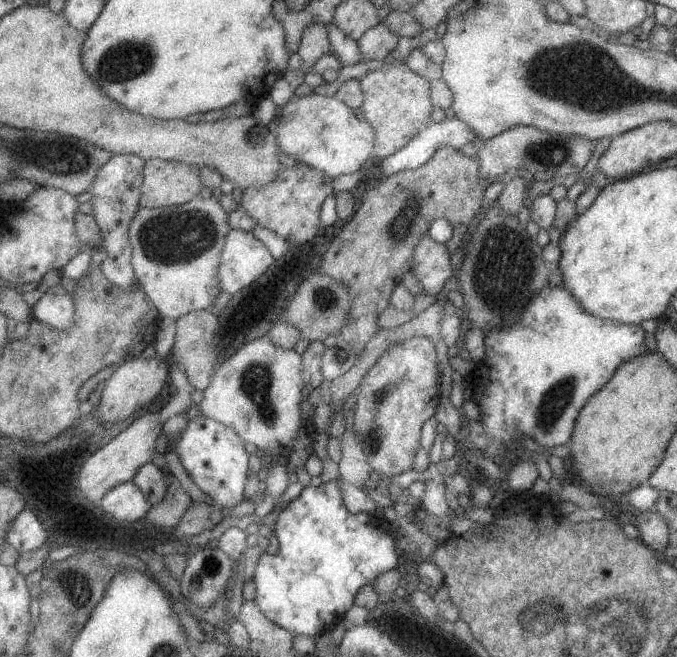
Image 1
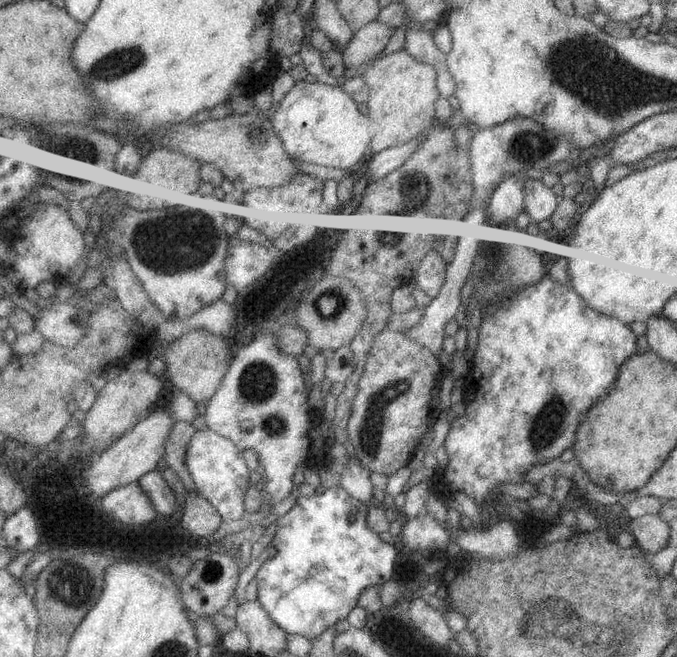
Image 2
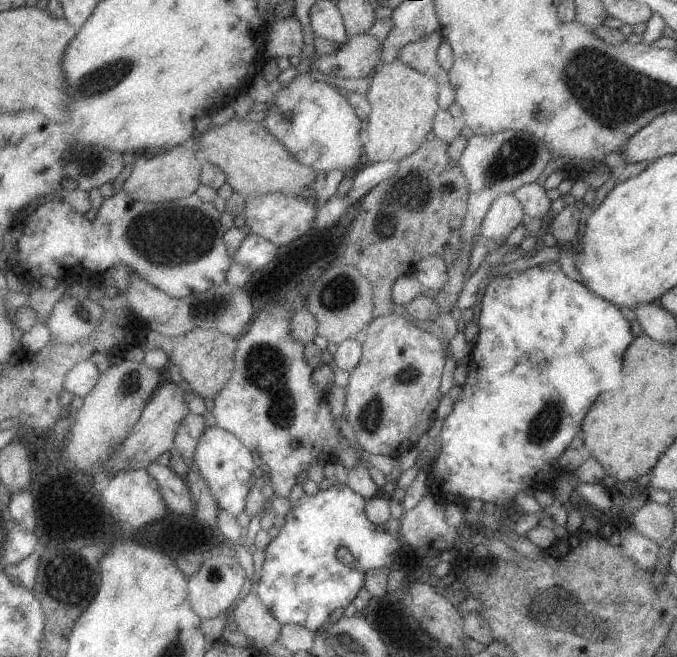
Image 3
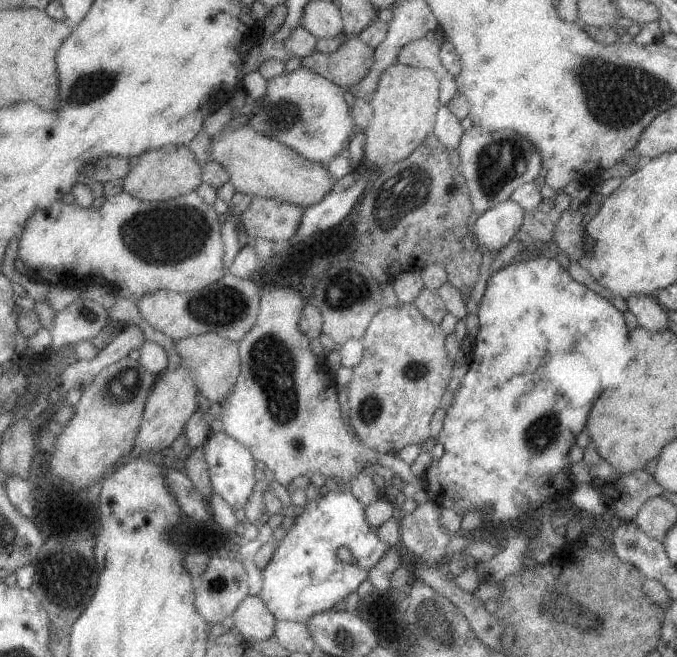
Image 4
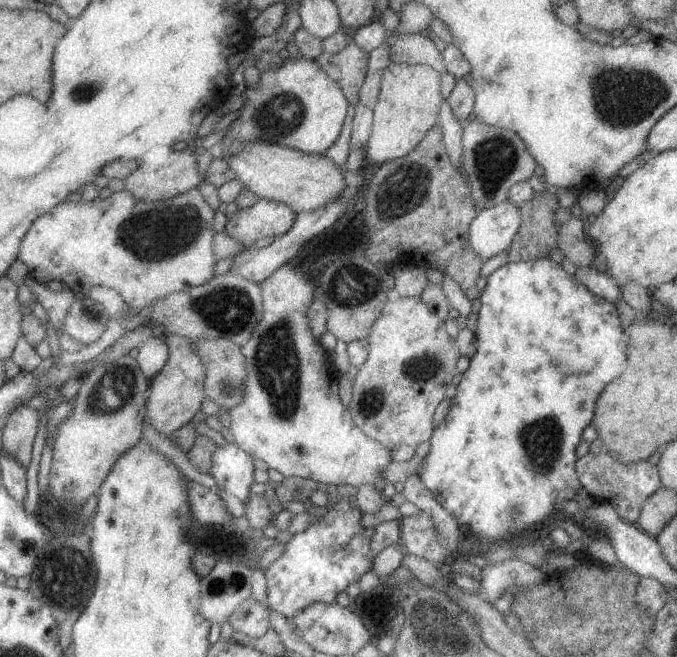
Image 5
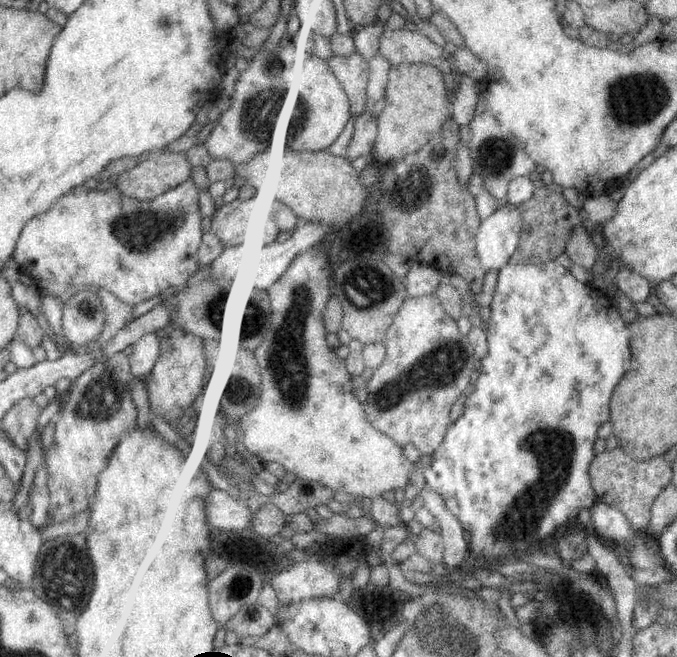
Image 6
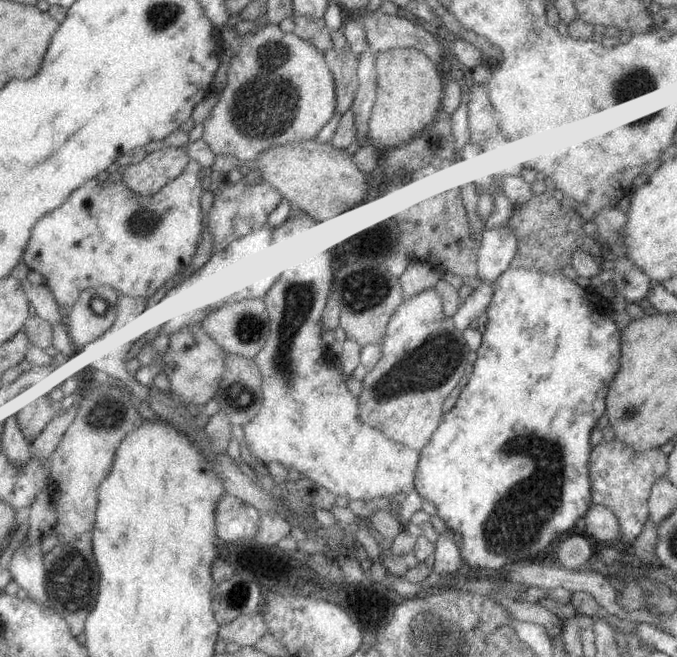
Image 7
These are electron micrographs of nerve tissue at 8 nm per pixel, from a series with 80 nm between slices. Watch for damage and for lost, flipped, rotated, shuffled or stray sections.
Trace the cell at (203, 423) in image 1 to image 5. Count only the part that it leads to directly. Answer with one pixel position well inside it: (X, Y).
(233, 469)

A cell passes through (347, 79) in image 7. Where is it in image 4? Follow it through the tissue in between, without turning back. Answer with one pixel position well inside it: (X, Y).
(346, 67)

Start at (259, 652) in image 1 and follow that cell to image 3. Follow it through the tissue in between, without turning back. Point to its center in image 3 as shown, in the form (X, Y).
(253, 621)

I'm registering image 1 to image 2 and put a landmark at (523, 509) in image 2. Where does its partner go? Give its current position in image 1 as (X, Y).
(525, 500)

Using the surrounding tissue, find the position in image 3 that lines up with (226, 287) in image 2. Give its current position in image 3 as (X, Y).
(227, 280)

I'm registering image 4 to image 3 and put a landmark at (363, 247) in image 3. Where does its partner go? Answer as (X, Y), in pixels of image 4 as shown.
(363, 247)

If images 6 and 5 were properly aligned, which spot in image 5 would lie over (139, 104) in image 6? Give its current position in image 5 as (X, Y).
(143, 105)

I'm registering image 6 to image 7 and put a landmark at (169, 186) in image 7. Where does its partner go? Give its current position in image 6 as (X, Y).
(166, 192)

